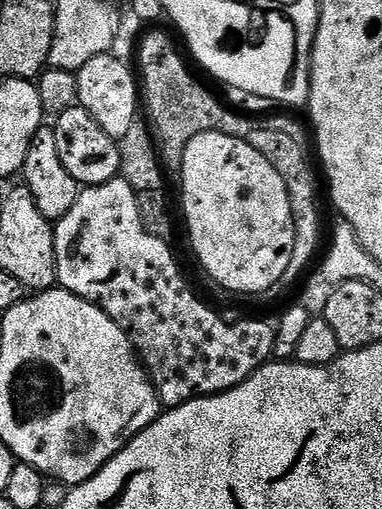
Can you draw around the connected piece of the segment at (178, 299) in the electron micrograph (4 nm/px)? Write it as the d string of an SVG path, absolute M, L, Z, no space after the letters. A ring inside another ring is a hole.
M121 178L109 180L103 184L92 184L83 187L76 198L76 206L64 214L62 220L54 224L54 245L56 246L56 270L58 271L58 284L65 288L66 291L92 302L97 308L102 308L108 314L110 320L115 320L124 331L126 336L134 346L134 351L138 353L139 361L146 370L154 389L158 392L158 399L162 401L163 409L178 408L181 404L187 404L200 396L218 395L238 384L242 384L257 369L267 363L273 355L275 346L275 334L277 329L272 325L260 320L244 320L230 324L209 308L208 305L202 304L197 294L186 285L186 280L178 269L178 264L174 261L174 252L170 249L171 245L165 240L156 238L144 230L144 222L140 222L140 206L138 205L138 193L134 187L126 180Z

